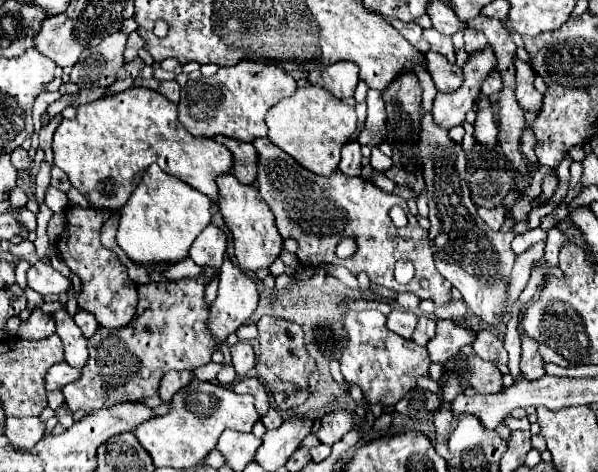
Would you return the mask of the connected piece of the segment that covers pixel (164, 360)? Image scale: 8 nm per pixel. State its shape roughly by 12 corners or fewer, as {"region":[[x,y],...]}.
{"region":[[205,278],[137,286],[135,318],[99,328],[63,388],[85,416],[211,362]]}

